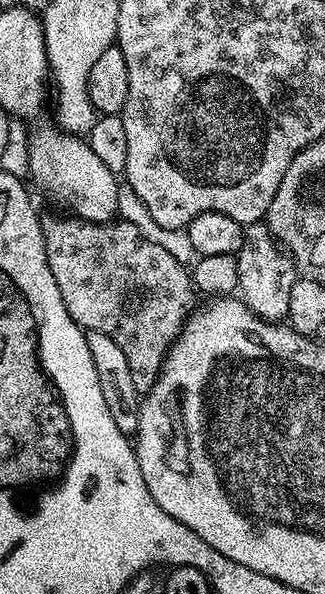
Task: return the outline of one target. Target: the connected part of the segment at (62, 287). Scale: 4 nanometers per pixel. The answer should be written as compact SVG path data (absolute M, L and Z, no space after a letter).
M42 214L41 228L47 249L47 265L51 265L55 285L59 285L59 293L63 293L67 313L71 313L71 317L86 332L107 333L107 337L123 349L127 365L131 367L131 381L135 381L135 389L138 393L149 392L161 375L161 366L174 339L185 328L185 320L191 314L195 296L192 278L185 277L181 283L183 264L175 261L163 245L155 245L155 241L143 237L135 225L124 221L92 223L86 219L57 215Z

